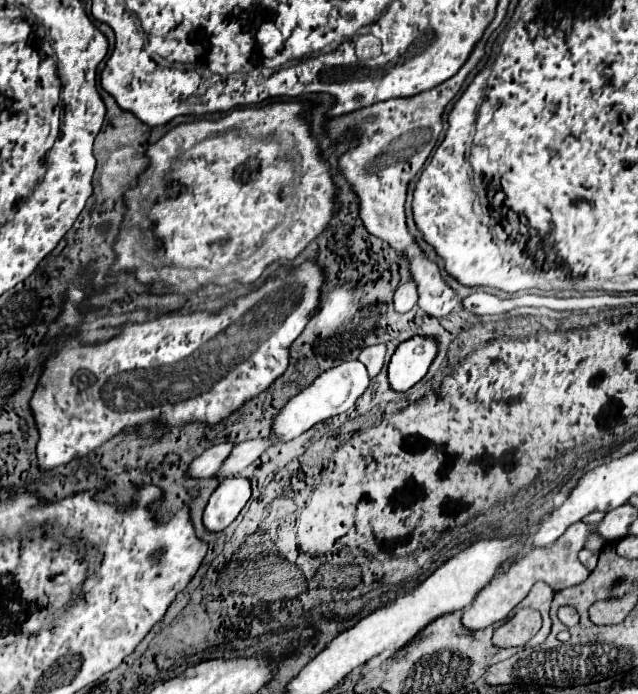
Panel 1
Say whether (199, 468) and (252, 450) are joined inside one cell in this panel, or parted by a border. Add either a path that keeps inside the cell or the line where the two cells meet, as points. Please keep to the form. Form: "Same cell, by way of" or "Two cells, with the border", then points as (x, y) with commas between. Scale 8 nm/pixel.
Two cells, with the border (214, 477), (222, 463), (226, 460), (226, 457), (230, 456), (230, 451), (236, 445)

